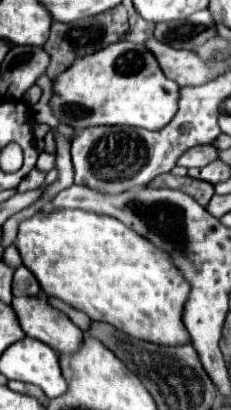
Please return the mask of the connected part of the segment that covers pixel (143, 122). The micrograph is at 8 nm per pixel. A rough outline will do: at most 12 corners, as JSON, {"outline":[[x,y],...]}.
{"outline":[[145,45],[73,61],[51,107],[73,129],[161,129],[179,85]]}

